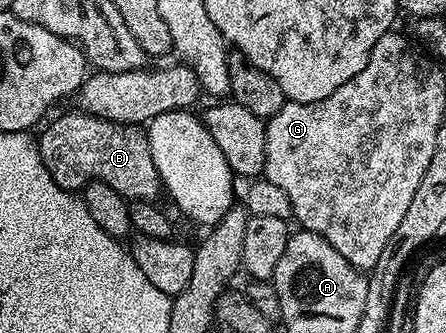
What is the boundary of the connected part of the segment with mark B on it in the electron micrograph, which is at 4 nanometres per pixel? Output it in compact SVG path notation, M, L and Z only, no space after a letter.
M81 109L52 119L41 128L42 135L37 136L37 141L42 163L48 173L52 173L56 185L78 193L90 180L112 185L112 189L116 189L127 201L158 199L158 191L160 195L163 185L156 171L156 161L152 161L152 153L148 149L148 137L141 126L113 123L87 115Z

